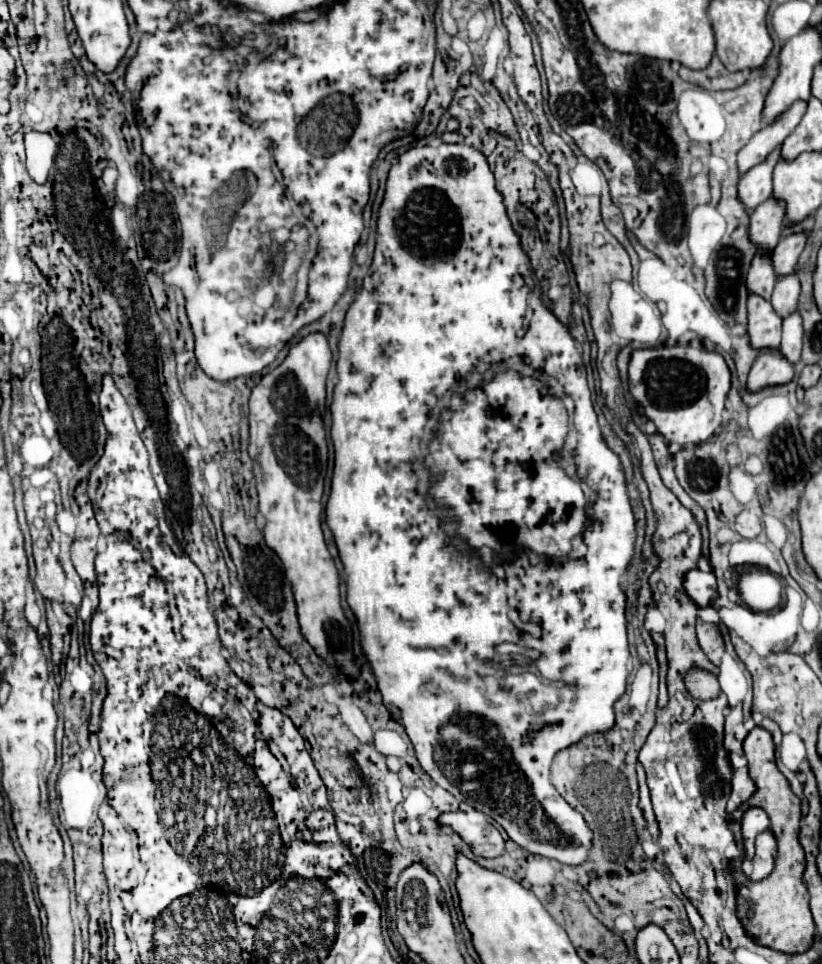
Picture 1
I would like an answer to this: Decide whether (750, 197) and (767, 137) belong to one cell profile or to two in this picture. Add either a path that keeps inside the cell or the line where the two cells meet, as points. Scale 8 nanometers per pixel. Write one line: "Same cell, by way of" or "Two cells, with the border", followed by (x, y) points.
Two cells, with the border (739, 177), (744, 176), (744, 174), (746, 172), (749, 172), (754, 166), (764, 163), (768, 159), (768, 156), (777, 147), (781, 147)

